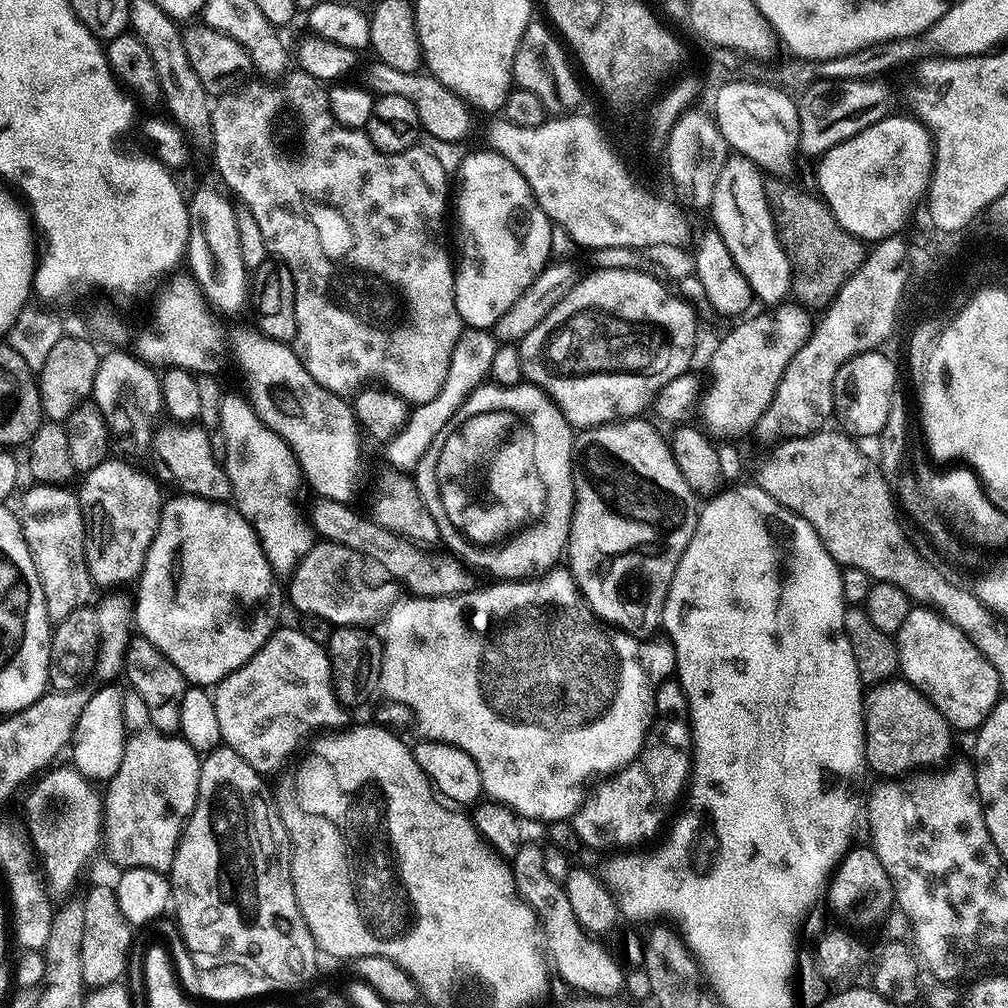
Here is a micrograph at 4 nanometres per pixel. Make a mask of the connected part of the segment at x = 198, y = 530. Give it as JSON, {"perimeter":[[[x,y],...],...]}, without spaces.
{"perimeter":[[[175,495],[169,500],[167,497],[163,501],[158,530],[154,534],[154,542],[150,542],[150,550],[144,559],[144,568],[140,571],[138,581],[140,589],[134,592],[134,628],[139,635],[154,642],[154,646],[158,646],[158,650],[162,650],[162,654],[166,654],[166,658],[170,658],[170,662],[174,662],[174,666],[178,666],[178,670],[182,670],[184,679],[188,681],[189,685],[215,686],[222,678],[226,678],[231,672],[238,670],[238,666],[245,664],[272,637],[273,632],[281,623],[280,611],[283,610],[284,604],[286,608],[286,596],[282,591],[282,584],[276,571],[270,566],[270,562],[258,542],[256,532],[252,529],[252,523],[235,506],[219,500],[207,500],[204,497]]]}

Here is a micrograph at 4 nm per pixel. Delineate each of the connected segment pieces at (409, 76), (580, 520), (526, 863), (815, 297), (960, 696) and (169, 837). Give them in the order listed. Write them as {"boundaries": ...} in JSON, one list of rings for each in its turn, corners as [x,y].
{"boundaries":[[[[373,59],[371,63],[365,66],[364,80],[362,80],[363,87],[369,92],[381,96],[398,94],[398,98],[410,98],[410,102],[414,102],[414,110],[418,110],[421,129],[427,135],[429,132],[436,140],[445,140],[446,143],[452,144],[455,140],[467,138],[473,113],[460,96],[455,96],[449,88],[442,86],[442,82],[438,82],[427,71],[394,70],[394,66],[386,66],[378,59]]],[[[644,419],[618,420],[575,433],[572,481],[576,501],[566,549],[566,567],[593,612],[607,625],[637,638],[651,637],[655,633],[652,631],[661,627],[670,582],[678,562],[685,556],[686,546],[694,538],[698,515],[698,497],[686,486],[686,478],[682,478],[671,443]]],[[[521,843],[518,854],[512,858],[516,890],[539,916],[542,928],[548,930],[545,947],[551,963],[563,980],[595,999],[617,999],[623,995],[626,978],[623,965],[604,948],[599,948],[575,918],[570,894],[565,885],[545,866],[544,848],[541,845]]],[[[784,178],[765,179],[764,189],[780,244],[792,264],[791,295],[809,310],[827,308],[840,293],[840,287],[853,276],[858,266],[862,266],[865,241],[844,231],[819,195],[811,196],[796,184],[787,184]]],[[[923,606],[909,607],[906,622],[902,622],[902,626],[894,634],[894,639],[896,653],[900,659],[899,671],[903,679],[926,696],[928,701],[948,719],[953,729],[979,729],[990,714],[990,710],[996,705],[996,701],[1001,699],[1002,693],[998,672],[994,670],[994,666],[990,666],[990,662],[986,662],[978,646],[974,646],[974,642],[970,642],[970,638],[966,638],[966,634],[962,634],[962,630],[958,630],[958,626],[950,623],[945,616],[939,616],[937,612]]],[[[128,690],[124,692],[122,718],[124,719],[124,731],[127,733],[124,741],[124,753],[122,754],[122,766],[118,766],[118,770],[112,775],[112,779],[107,781],[106,788],[108,788],[108,793],[105,791],[102,796],[102,848],[103,851],[108,851],[108,856],[117,864],[117,869],[149,868],[155,872],[168,874],[172,871],[176,847],[180,841],[180,836],[184,833],[184,823],[188,820],[189,814],[194,810],[194,806],[196,805],[202,756],[201,753],[193,750],[179,734],[169,734],[158,730],[154,726],[154,722],[150,722],[150,714],[146,710],[146,702],[142,702],[142,698],[136,691]]]]}

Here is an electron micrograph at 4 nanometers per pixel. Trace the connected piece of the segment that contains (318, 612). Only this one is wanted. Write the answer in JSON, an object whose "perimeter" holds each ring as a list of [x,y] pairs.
{"perimeter":[[[313,543],[312,549],[300,560],[287,581],[286,596],[291,607],[293,604],[298,611],[305,612],[308,616],[317,616],[320,620],[329,620],[336,624],[332,626],[372,626],[375,620],[376,623],[383,621],[388,611],[401,599],[401,589],[392,582],[371,588],[370,585],[356,580],[352,573],[354,552],[346,545],[321,543]]]}

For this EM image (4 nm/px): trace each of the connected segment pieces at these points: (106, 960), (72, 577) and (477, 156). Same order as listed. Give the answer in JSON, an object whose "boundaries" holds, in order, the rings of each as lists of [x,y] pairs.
{"boundaries":[[[[96,884],[82,897],[84,921],[82,925],[82,978],[89,989],[103,984],[115,984],[128,968],[128,951],[132,948],[133,925],[122,918],[115,887]]],[[[39,484],[30,489],[18,507],[20,533],[34,558],[38,570],[38,582],[42,582],[42,594],[46,598],[46,614],[53,625],[61,624],[74,610],[85,607],[94,591],[90,578],[88,559],[84,553],[86,533],[80,498],[71,487],[55,484]]],[[[483,150],[484,152],[472,152],[460,164],[460,189],[454,192],[454,216],[456,212],[456,220],[460,223],[460,260],[455,261],[454,271],[454,302],[458,306],[458,314],[461,321],[468,328],[483,328],[485,330],[495,329],[498,318],[502,318],[502,314],[506,314],[506,310],[510,310],[510,306],[514,306],[514,302],[518,302],[518,298],[522,298],[522,294],[528,289],[532,283],[538,278],[538,274],[549,267],[550,257],[553,255],[551,250],[551,230],[553,223],[549,220],[547,214],[542,210],[542,206],[535,200],[534,194],[531,192],[530,186],[526,182],[526,178],[522,176],[518,169],[510,163],[506,158],[502,158],[502,154],[491,150]]]]}

